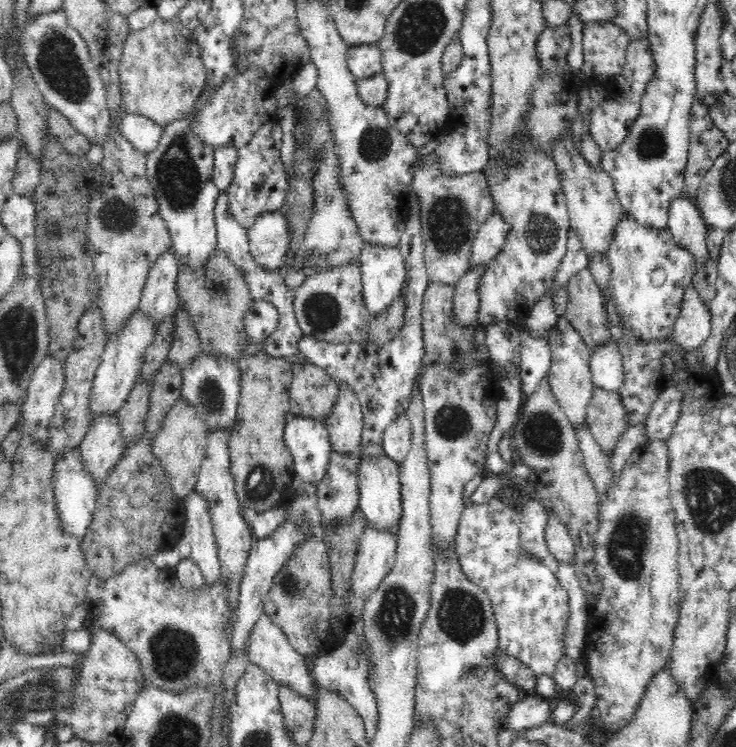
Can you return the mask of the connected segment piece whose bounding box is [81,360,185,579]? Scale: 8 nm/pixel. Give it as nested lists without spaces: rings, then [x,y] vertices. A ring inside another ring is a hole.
[[[167,362],[154,376],[152,392],[150,392],[149,411],[146,418],[146,432],[133,445],[125,448],[125,453],[120,457],[114,468],[104,479],[97,496],[97,503],[92,522],[88,532],[81,540],[81,549],[86,556],[86,567],[92,571],[94,577],[106,579],[118,576],[120,572],[143,559],[151,559],[158,552],[169,551],[176,546],[181,538],[181,530],[184,524],[184,505],[182,500],[174,496],[174,489],[170,484],[170,478],[162,469],[162,463],[152,453],[152,440],[162,429],[168,411],[181,397],[183,387],[183,374],[178,365]]]

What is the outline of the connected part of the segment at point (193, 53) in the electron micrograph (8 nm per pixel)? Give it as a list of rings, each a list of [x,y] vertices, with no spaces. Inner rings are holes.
[[[158,17],[146,28],[130,32],[119,64],[124,112],[146,116],[164,128],[194,108],[207,84],[196,37],[178,17],[170,20]]]

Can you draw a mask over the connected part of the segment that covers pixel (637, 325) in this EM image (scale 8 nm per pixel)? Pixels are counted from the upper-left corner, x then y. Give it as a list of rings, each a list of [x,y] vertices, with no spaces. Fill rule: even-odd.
[[[624,213],[606,254],[612,267],[611,294],[630,337],[636,337],[637,342],[644,340],[647,344],[651,340],[664,342],[673,334],[682,312],[684,290],[692,284],[697,271],[696,259],[675,242],[667,228],[652,232],[650,227],[638,224],[632,215]]]

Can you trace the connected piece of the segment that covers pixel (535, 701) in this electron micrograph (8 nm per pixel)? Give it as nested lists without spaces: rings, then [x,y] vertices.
[[[523,695],[507,714],[506,727],[514,731],[525,731],[554,721],[548,700],[540,696]]]

